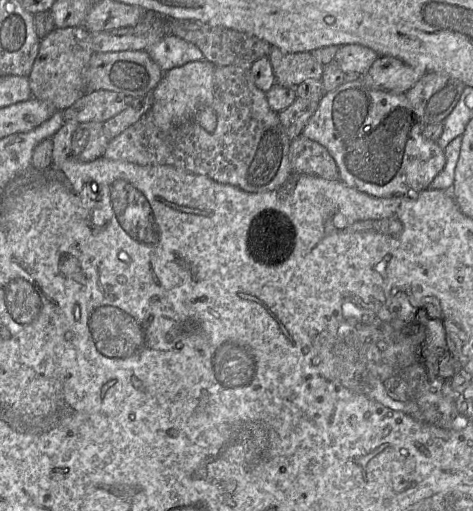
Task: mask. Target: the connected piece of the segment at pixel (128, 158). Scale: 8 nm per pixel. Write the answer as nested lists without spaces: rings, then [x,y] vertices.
[[[215,67],[214,110],[217,125],[213,132],[207,132],[196,122],[160,128],[145,115],[111,139],[103,157],[141,166],[170,165],[249,193],[274,190],[293,175],[289,157],[291,139],[278,113],[269,106],[266,92],[255,85],[250,67]]]

